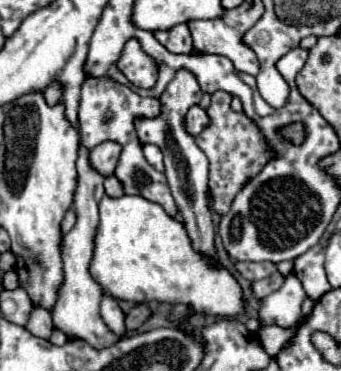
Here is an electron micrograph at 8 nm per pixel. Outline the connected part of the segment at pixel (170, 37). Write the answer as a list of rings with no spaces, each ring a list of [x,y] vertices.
[[[187,24],[173,26],[169,30],[157,30],[155,38],[169,52],[175,52],[175,54],[189,54],[189,52],[193,52],[193,38],[189,34],[189,26]]]

